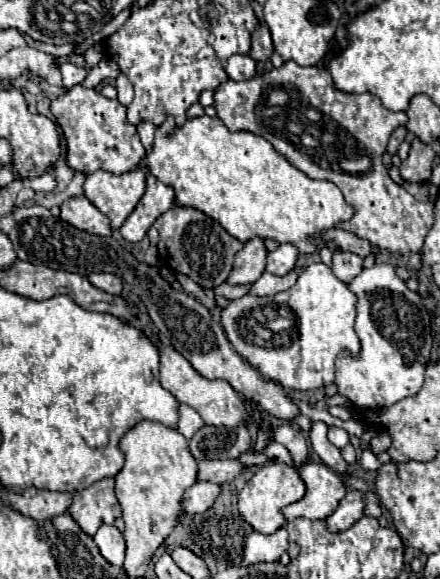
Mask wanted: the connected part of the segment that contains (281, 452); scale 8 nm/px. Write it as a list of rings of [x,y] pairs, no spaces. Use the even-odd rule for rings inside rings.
[[[271,442],[271,444],[269,444],[267,448],[264,448],[261,453],[265,454],[269,460],[279,460],[279,462],[285,462],[285,464],[293,466],[293,464],[291,464],[291,456],[289,456],[289,452],[287,452],[285,446],[281,446],[279,442]]]

